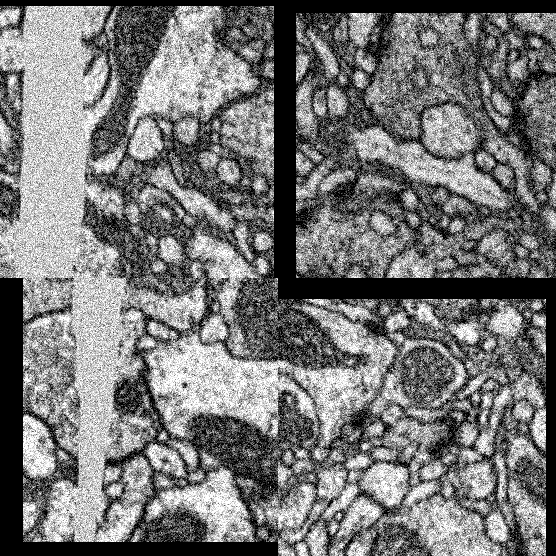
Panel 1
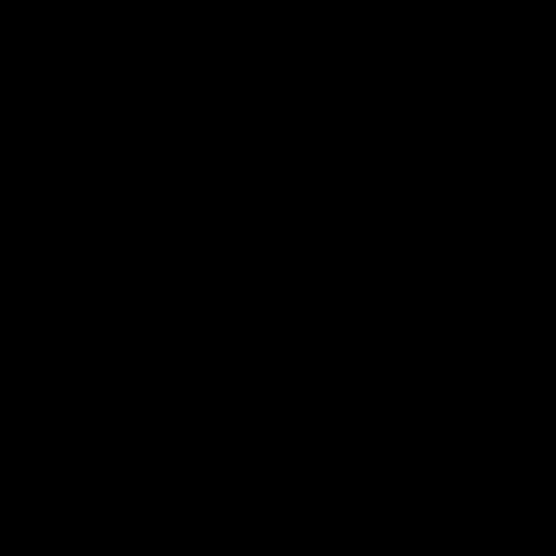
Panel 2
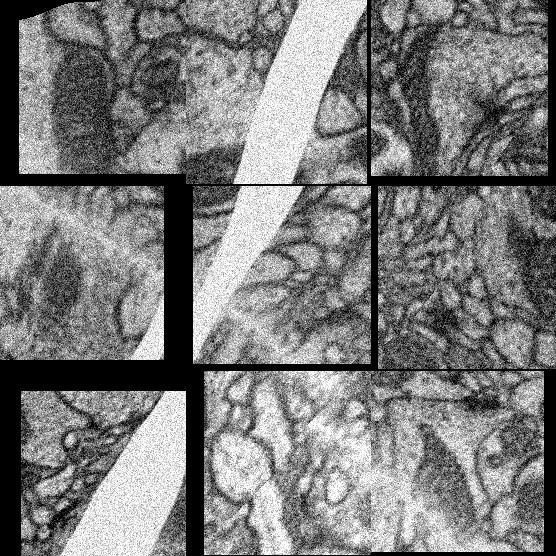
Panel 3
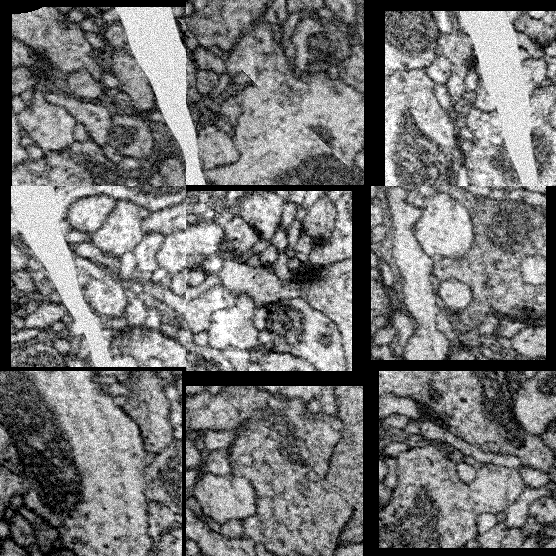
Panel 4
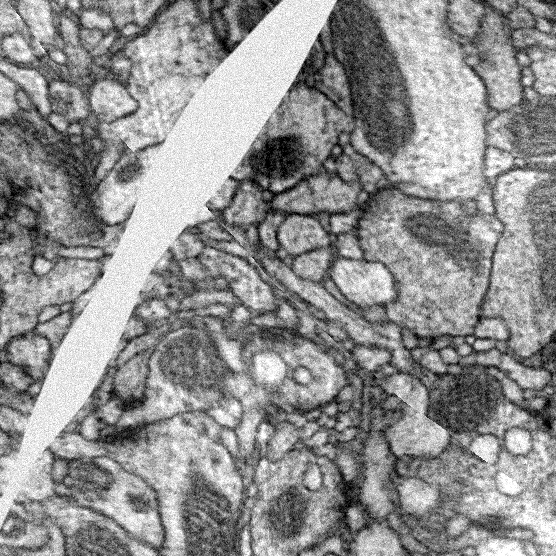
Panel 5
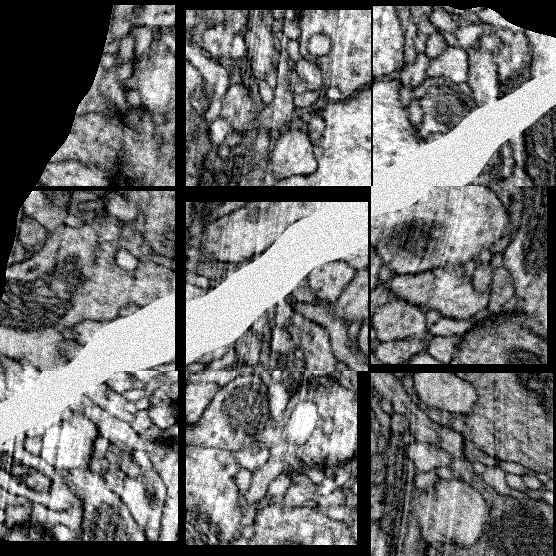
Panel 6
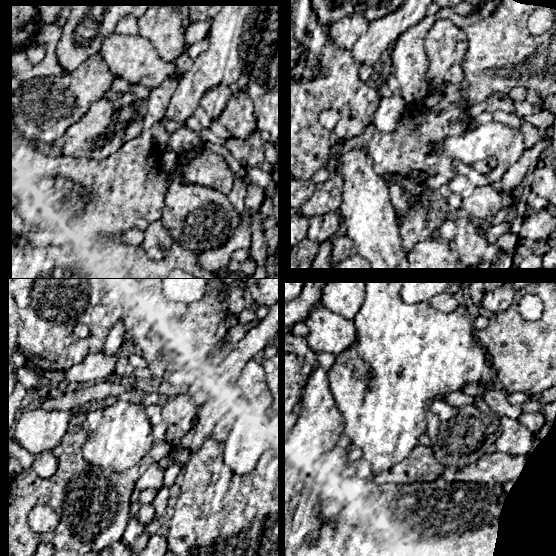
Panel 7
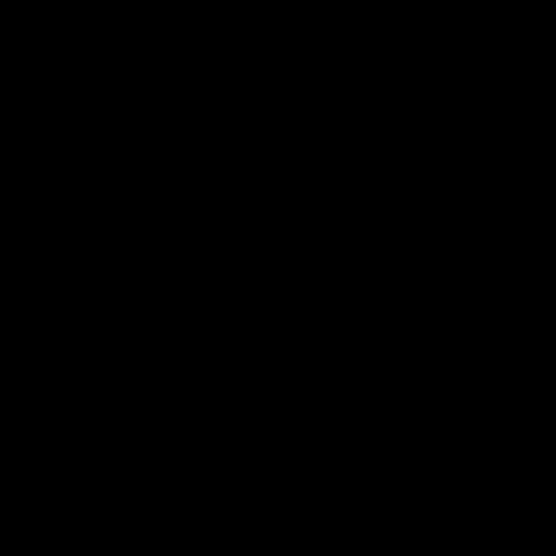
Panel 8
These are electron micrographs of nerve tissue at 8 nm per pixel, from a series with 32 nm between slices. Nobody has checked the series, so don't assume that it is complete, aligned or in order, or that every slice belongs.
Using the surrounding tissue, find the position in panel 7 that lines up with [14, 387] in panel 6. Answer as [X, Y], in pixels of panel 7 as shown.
[158, 29]

